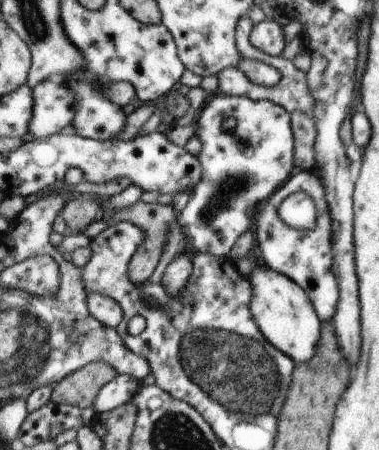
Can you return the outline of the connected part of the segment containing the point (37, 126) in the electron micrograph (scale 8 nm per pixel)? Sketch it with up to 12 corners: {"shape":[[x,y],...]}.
{"shape":[[42,81],[32,89],[28,133],[64,133],[76,111],[72,91]]}

